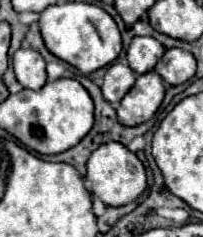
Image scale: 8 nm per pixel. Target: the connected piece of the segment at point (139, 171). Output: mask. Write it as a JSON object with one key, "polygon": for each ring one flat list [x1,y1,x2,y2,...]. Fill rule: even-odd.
{"polygon":[[106,142,104,146,98,146,92,156,86,162,86,180,92,190,92,194,102,200,106,206,124,206,132,200,136,200,144,188,146,188,146,172,142,162,134,152,130,152,120,142]]}

